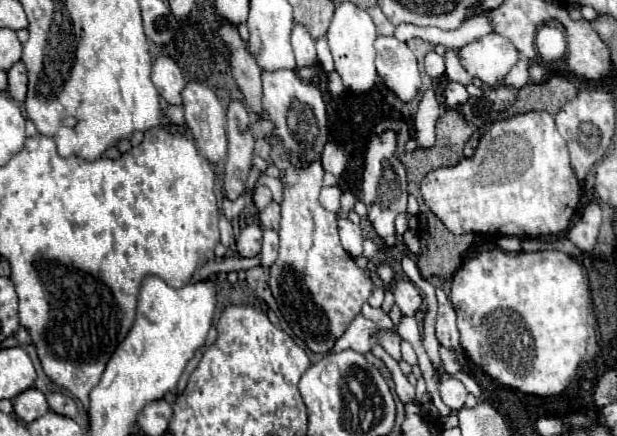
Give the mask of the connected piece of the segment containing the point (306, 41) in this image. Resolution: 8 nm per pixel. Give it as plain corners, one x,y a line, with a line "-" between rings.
295,24
291,44
293,44
297,68
315,64
315,40
309,36
309,32
301,24

